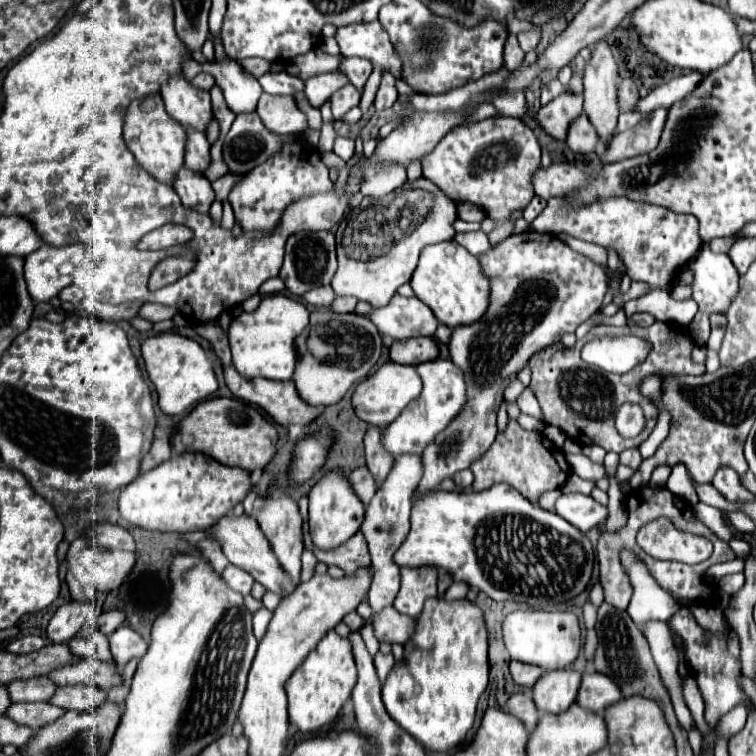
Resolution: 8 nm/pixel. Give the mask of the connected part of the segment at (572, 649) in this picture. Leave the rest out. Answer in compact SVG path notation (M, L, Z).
M516 610L504 620L504 642L512 658L536 664L544 670L570 668L582 648L582 632L578 616L570 610L566 612L546 612L546 610Z

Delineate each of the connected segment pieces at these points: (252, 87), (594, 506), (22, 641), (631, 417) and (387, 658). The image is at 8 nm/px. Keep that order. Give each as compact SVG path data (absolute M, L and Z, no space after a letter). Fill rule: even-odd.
M228 56L224 60L212 60L204 70L214 74L216 86L222 90L224 100L234 114L256 110L258 98L262 96L262 86L240 66L238 60Z
M572 492L558 498L556 514L586 534L594 526L604 524L608 518L608 508L604 504L598 504L592 496Z
M20 636L8 644L8 650L16 652L16 654L28 654L32 650L40 650L44 644L46 642L40 636Z
M624 404L616 414L616 428L622 436L638 436L644 428L644 414L638 404Z
M378 652L378 654L374 656L374 666L376 666L376 670L378 670L380 682L384 682L386 676L388 676L388 672L390 672L390 668L394 666L394 656L392 656L392 654L382 654L382 652Z

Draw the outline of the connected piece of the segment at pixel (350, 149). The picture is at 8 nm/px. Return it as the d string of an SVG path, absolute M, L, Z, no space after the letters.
M336 138L336 142L334 142L334 152L340 156L340 158L344 158L344 160L348 160L348 158L352 158L354 156L354 140L350 140L350 138Z

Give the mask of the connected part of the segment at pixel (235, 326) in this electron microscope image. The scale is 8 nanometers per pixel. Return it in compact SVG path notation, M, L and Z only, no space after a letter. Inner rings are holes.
M272 294L264 296L256 310L240 312L228 326L228 340L232 350L232 364L244 378L268 378L268 380L292 380L296 368L294 338L308 326L308 310L304 304Z

